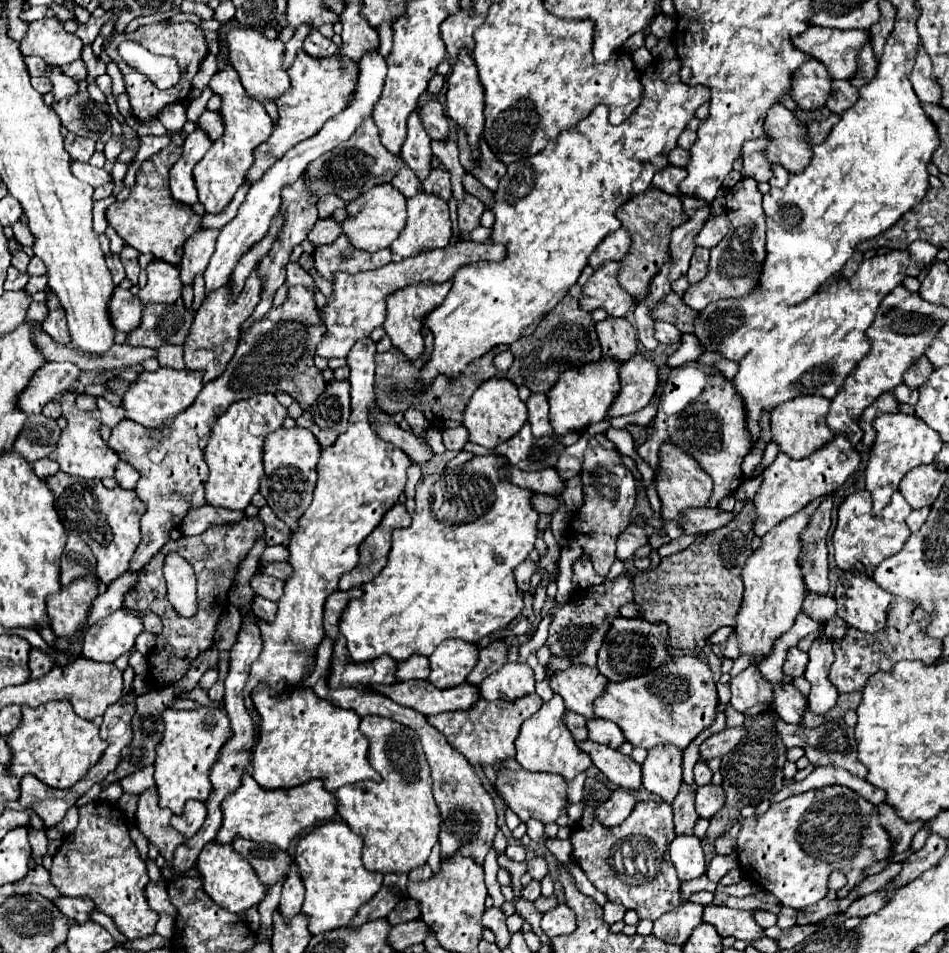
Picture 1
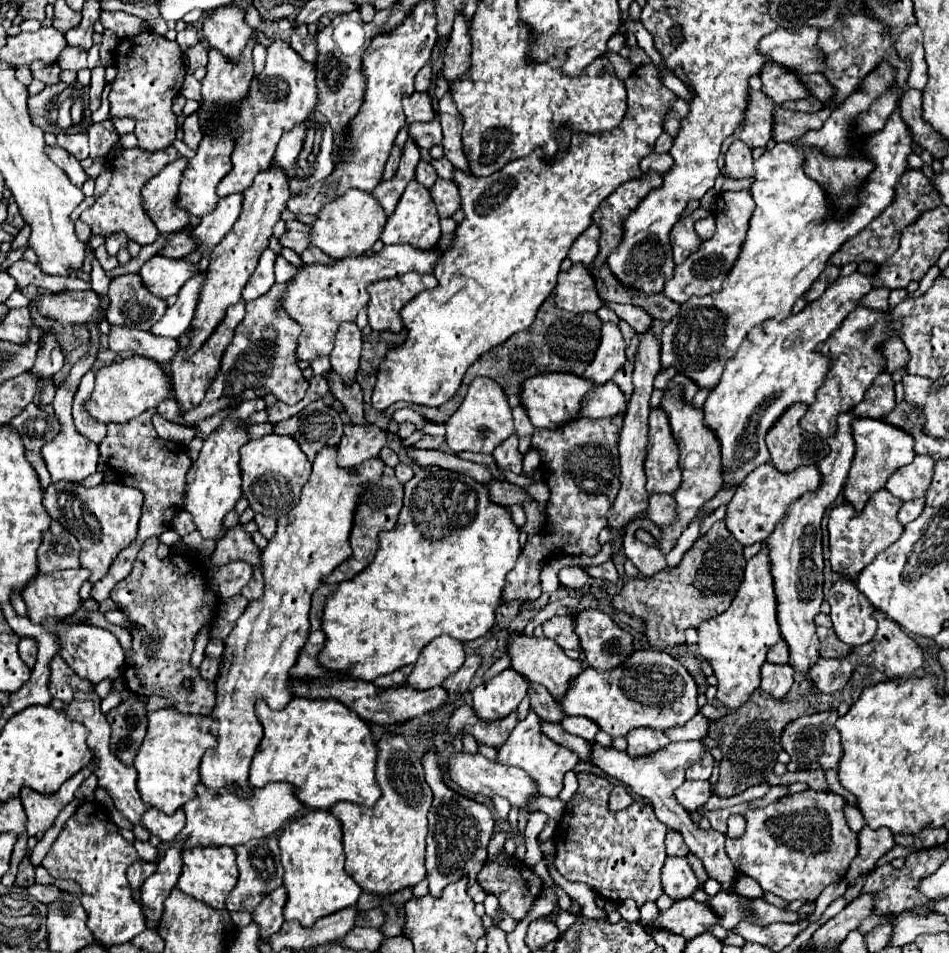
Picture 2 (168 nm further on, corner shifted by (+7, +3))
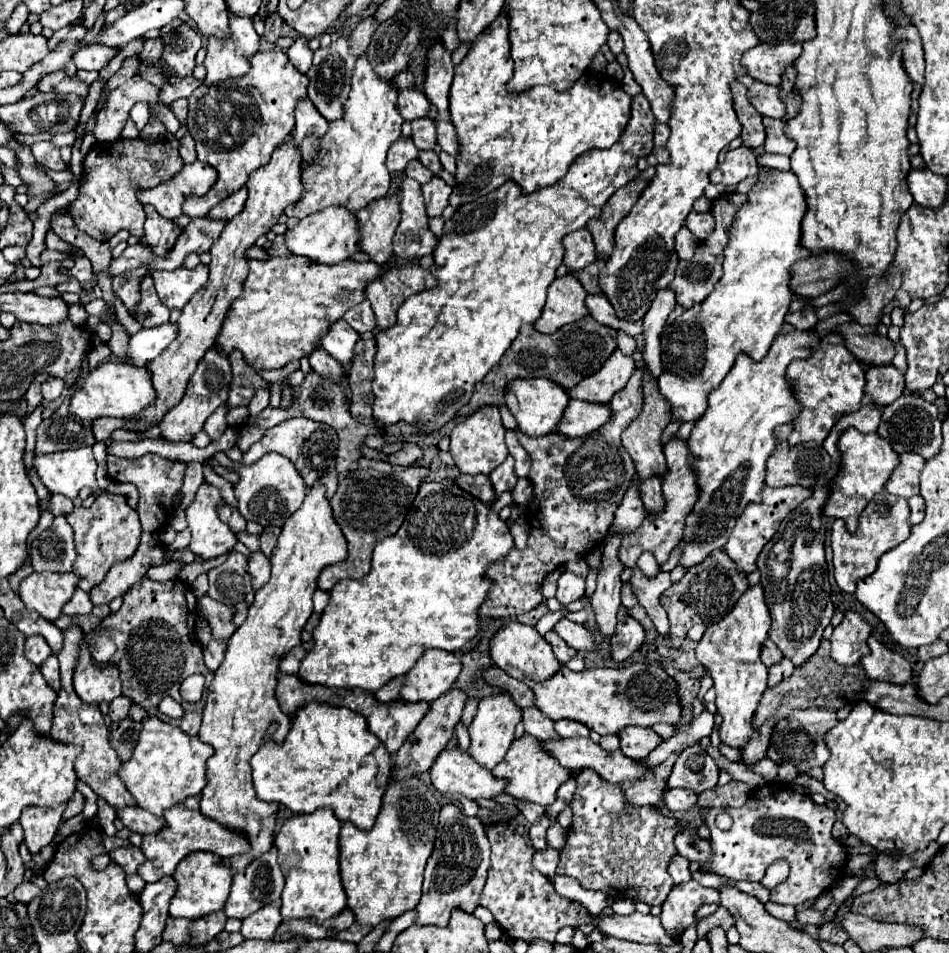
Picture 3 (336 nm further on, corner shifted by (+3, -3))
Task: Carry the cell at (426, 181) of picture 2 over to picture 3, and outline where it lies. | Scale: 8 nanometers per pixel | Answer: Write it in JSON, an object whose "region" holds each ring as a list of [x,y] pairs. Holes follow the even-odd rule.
{"region":[[[412,161],[412,163],[406,167],[406,175],[412,177],[412,179],[416,179],[420,185],[428,183],[428,179],[434,177],[434,175],[432,175],[420,161]]]}

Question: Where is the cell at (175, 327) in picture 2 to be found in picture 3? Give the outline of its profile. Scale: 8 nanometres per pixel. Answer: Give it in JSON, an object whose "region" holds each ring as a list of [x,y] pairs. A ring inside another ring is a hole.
{"region":[[[162,323],[158,327],[142,329],[136,335],[130,337],[130,349],[128,357],[132,365],[146,365],[148,361],[156,359],[174,339],[176,339],[176,323]]]}

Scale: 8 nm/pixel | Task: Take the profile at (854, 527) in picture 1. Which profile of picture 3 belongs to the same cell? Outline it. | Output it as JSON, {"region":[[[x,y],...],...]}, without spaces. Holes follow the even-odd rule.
{"region":[[[886,491],[884,493],[878,493],[868,505],[866,509],[862,511],[860,515],[860,525],[858,525],[858,531],[856,533],[850,533],[844,525],[844,521],[836,519],[832,523],[832,551],[834,551],[834,579],[838,583],[838,587],[846,593],[854,593],[856,589],[856,583],[858,579],[862,577],[868,577],[870,573],[876,571],[876,565],[878,565],[878,559],[894,549],[896,545],[900,545],[902,541],[908,539],[910,535],[910,525],[908,525],[908,503],[906,499],[900,499],[900,497],[894,497],[894,495],[888,495]]]}

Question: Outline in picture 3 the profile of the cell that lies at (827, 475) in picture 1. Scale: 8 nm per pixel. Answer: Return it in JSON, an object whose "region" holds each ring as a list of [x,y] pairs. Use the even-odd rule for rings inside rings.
{"region":[[[764,487],[762,489],[762,501],[760,503],[750,503],[744,513],[740,515],[740,519],[736,521],[736,527],[732,529],[732,535],[728,539],[728,543],[724,545],[726,553],[738,563],[740,571],[744,573],[752,573],[756,569],[756,557],[760,555],[762,547],[772,539],[772,535],[776,533],[776,527],[780,525],[780,521],[794,509],[798,507],[804,499],[808,499],[812,495],[812,489],[804,489],[804,487],[782,487],[782,489],[772,489],[772,487]]]}

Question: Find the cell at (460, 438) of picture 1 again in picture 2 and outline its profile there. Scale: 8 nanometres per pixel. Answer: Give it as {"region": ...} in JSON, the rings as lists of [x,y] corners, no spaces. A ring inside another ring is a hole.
{"region":[[[422,435],[418,443],[412,445],[412,449],[438,449],[438,445],[444,441],[444,437],[432,437],[432,435]]]}

